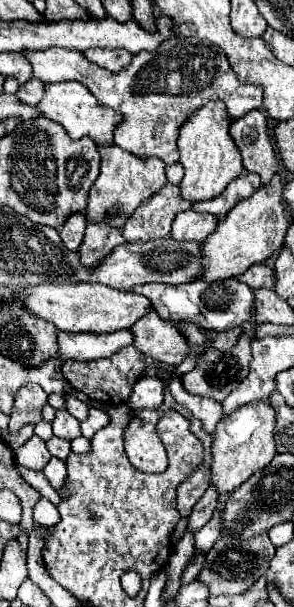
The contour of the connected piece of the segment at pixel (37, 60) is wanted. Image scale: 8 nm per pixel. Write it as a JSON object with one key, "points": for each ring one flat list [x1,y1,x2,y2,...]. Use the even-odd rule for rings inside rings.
{"points":[[167,39,165,43,161,43,161,47,157,51,137,53,133,57,131,65,127,69,123,69,121,73,109,73,103,67,89,63,89,59,85,59,85,55,81,51,69,51,63,47,49,47,45,51,21,51,21,53,25,55,25,59,29,59,35,79,45,81,45,83,79,81,95,95,95,99,103,107,117,111,123,117,121,123,115,127,115,143,121,149,125,149,133,155,139,155,139,157,159,157,167,165,179,161,177,149,179,129,183,125,183,121,195,109,203,107,211,99,221,99,227,105,229,117,237,119,237,117,243,117,245,113,249,113,251,109,261,107,259,103,263,101,261,87,257,87,253,83,241,83,237,79,237,73,229,67,227,55,219,47,213,47,213,43,209,43,205,39]]}

